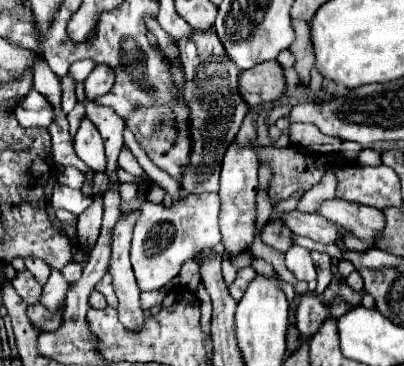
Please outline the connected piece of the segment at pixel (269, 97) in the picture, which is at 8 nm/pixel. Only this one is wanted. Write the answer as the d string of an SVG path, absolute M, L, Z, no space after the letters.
M278 61L260 63L240 75L240 93L250 107L272 103L282 97L286 89L284 69Z

